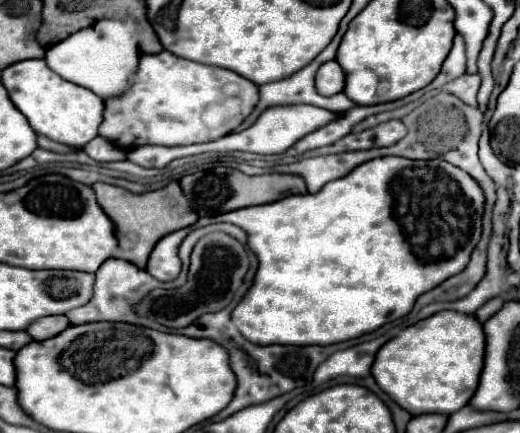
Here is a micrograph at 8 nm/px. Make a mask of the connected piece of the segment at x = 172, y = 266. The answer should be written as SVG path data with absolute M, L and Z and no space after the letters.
M182 228L176 230L168 236L164 236L152 250L150 260L146 270L158 278L160 282L170 282L174 280L174 276L180 274L180 258L178 258L178 246L184 240L184 236L190 232L192 228Z

